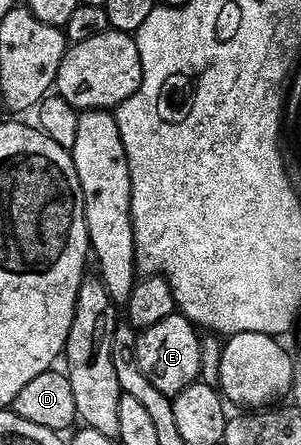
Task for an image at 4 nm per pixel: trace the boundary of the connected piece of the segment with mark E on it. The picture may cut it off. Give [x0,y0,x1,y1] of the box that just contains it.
[136,313,201,397]

